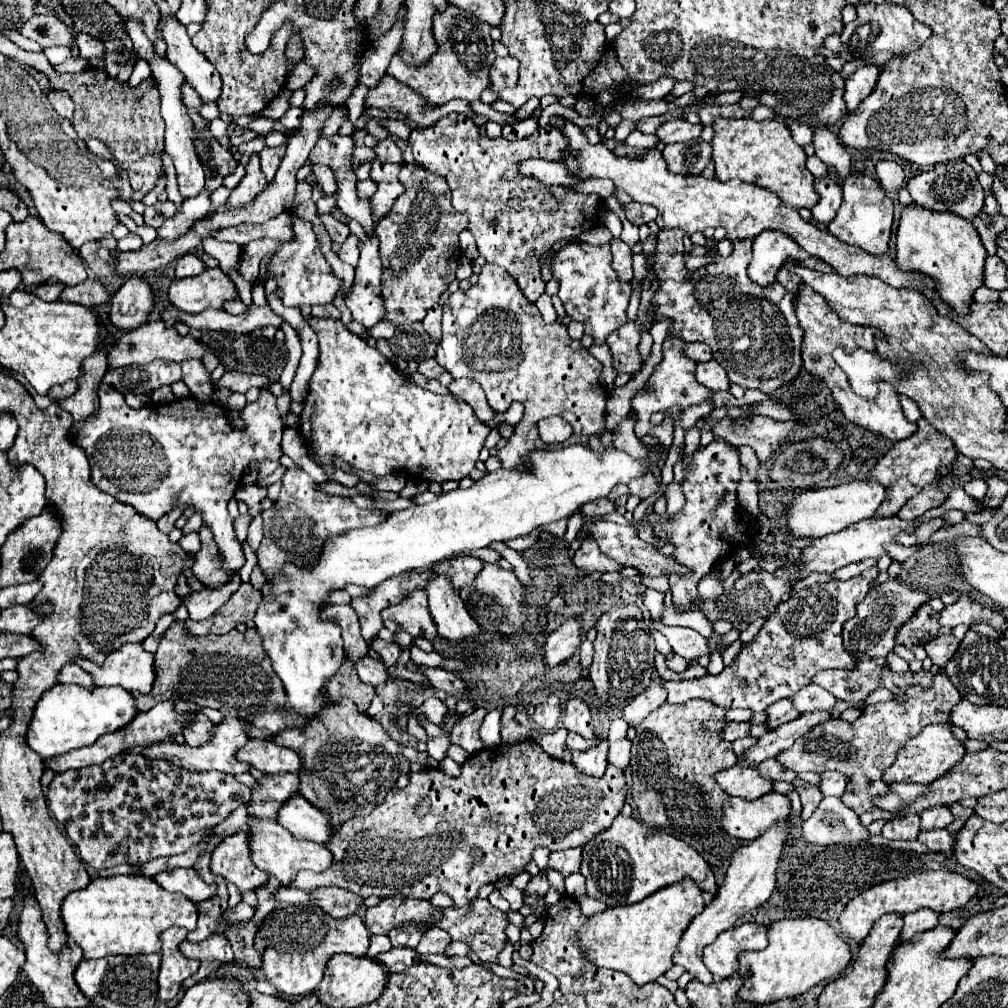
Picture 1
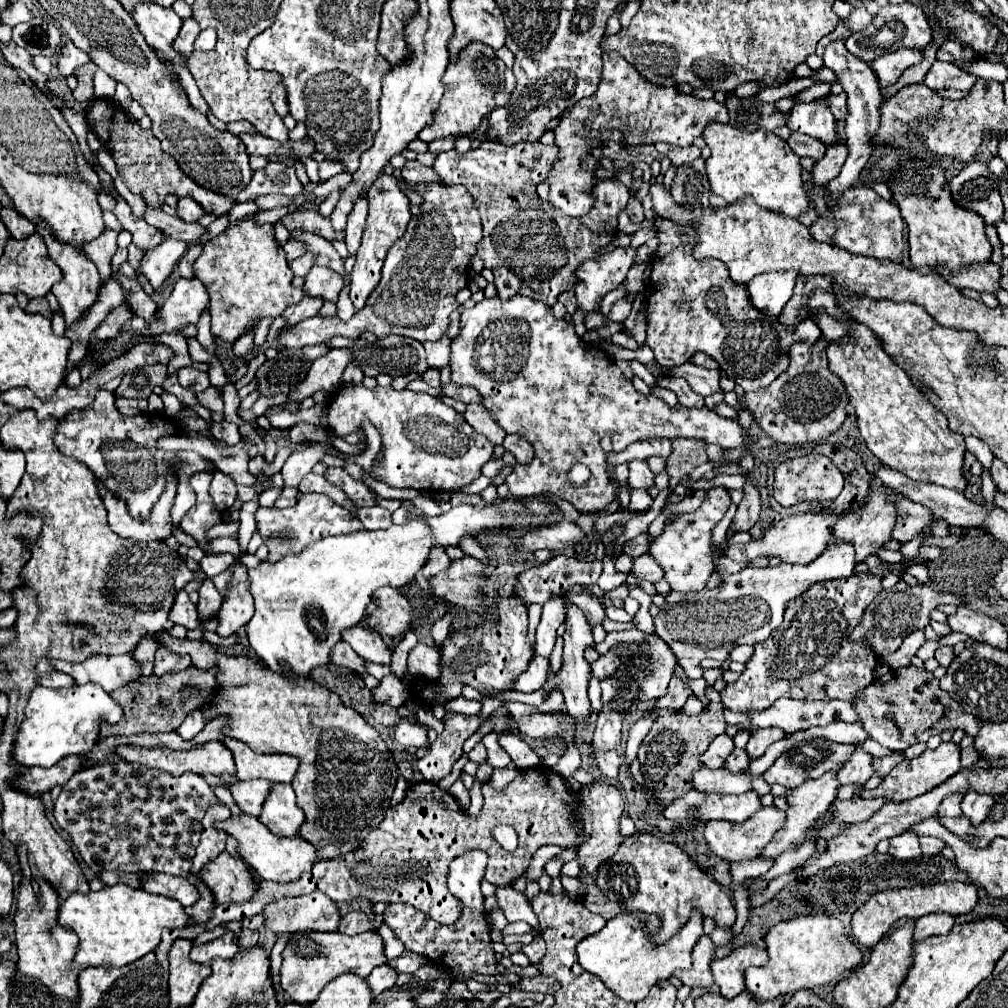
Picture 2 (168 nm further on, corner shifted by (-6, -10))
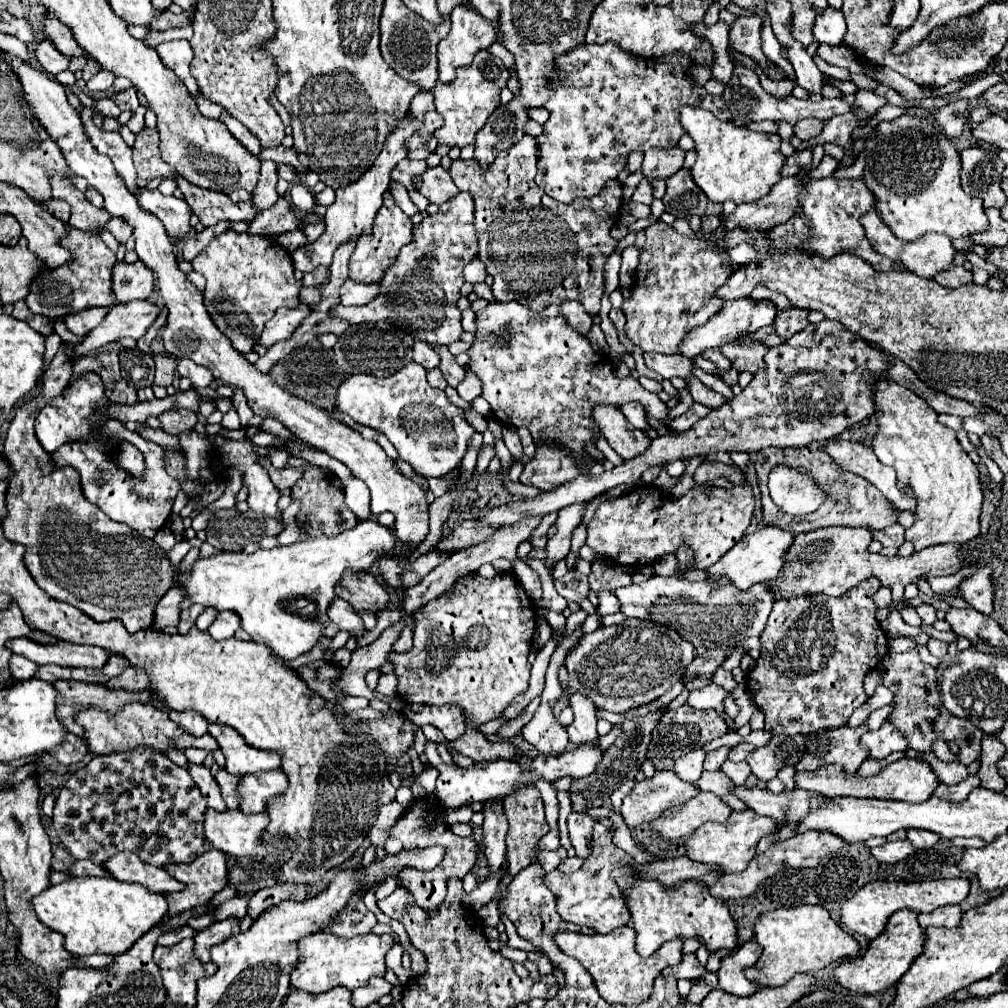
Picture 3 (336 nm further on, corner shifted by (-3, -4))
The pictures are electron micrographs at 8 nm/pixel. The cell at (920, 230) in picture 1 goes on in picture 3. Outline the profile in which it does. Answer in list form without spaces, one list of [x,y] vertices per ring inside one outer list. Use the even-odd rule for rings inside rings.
[[[903,115],[893,121],[881,121],[875,125],[875,135],[865,141],[865,185],[875,195],[875,209],[879,217],[889,225],[889,229],[903,241],[913,241],[927,231],[945,233],[951,239],[969,237],[971,233],[981,233],[987,229],[987,217],[983,213],[983,203],[979,197],[971,197],[961,189],[961,157],[957,147],[949,137],[943,137],[937,129],[937,121],[919,115]]]

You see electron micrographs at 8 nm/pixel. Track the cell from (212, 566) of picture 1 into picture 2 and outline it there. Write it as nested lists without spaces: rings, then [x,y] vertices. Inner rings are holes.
[[[206,579],[202,583],[202,587],[198,589],[198,593],[200,593],[200,601],[198,601],[200,617],[206,619],[210,615],[216,615],[218,613],[218,607],[220,607],[220,593],[214,587],[214,581],[212,579]]]

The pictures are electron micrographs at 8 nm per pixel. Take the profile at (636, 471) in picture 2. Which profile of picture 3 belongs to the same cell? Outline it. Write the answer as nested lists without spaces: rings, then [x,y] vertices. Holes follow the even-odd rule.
[[[597,405],[597,409],[593,409],[593,421],[597,421],[607,443],[625,461],[643,453],[651,445],[651,439],[635,429],[615,405]]]

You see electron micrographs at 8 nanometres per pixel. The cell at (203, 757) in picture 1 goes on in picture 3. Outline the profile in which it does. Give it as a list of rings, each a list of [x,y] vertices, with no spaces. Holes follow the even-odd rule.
[[[129,703],[125,705],[121,711],[117,711],[115,715],[109,715],[97,707],[89,707],[85,711],[77,713],[77,723],[83,727],[83,741],[87,743],[87,747],[95,753],[95,755],[107,755],[107,753],[115,753],[115,751],[125,751],[125,749],[133,749],[137,745],[149,745],[153,747],[154,752],[163,753],[165,747],[181,748],[186,750],[189,747],[214,752],[219,749],[217,741],[213,737],[203,735],[203,737],[194,737],[184,731],[179,726],[174,726],[165,709],[159,709],[151,703]]]

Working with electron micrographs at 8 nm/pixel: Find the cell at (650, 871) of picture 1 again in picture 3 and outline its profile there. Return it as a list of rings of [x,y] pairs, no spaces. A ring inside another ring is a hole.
[[[619,867],[613,871],[613,879],[617,881],[617,885],[623,889],[625,897],[627,897],[627,905],[631,911],[631,919],[633,919],[633,929],[637,933],[635,937],[635,949],[641,957],[649,957],[651,953],[655,953],[665,941],[671,941],[675,937],[681,939],[697,939],[701,945],[707,947],[709,953],[717,951],[717,949],[737,949],[737,927],[735,921],[729,915],[727,905],[721,899],[715,899],[709,895],[709,891],[705,889],[705,885],[701,883],[691,883],[685,881],[681,887],[673,889],[673,891],[665,891],[663,885],[659,881],[645,881],[645,879],[637,879],[633,875],[633,871],[629,867]]]

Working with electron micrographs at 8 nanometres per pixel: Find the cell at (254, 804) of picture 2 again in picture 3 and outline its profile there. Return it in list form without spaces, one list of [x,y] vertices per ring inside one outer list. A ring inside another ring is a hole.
[[[219,769],[217,775],[215,775],[219,787],[221,787],[221,795],[223,795],[223,801],[229,809],[239,809],[239,799],[237,799],[237,783],[241,777],[237,775],[231,775],[227,773],[225,769]]]

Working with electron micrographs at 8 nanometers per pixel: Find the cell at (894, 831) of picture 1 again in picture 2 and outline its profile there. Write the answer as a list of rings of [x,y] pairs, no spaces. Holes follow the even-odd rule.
[[[906,831],[898,837],[892,837],[888,853],[896,859],[902,859],[902,861],[918,859],[922,855],[920,845],[918,845],[918,833],[916,831]]]

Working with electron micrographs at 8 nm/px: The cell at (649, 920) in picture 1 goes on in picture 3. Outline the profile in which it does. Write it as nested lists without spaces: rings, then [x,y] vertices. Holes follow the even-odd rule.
[[[617,927],[613,933],[601,935],[581,935],[581,933],[555,933],[553,937],[557,941],[557,947],[565,953],[575,957],[593,977],[593,983],[599,991],[599,995],[607,1003],[621,1003],[621,1005],[637,1005],[643,1003],[653,989],[655,977],[665,969],[681,963],[681,939],[667,941],[657,953],[643,959],[635,951],[635,931],[631,927]]]

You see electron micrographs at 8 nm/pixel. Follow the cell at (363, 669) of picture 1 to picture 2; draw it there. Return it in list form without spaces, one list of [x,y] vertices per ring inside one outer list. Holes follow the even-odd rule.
[[[340,643],[334,647],[332,651],[332,661],[342,665],[342,667],[350,667],[352,671],[360,673],[360,675],[366,675],[368,669],[366,669],[366,661],[360,659],[360,655],[356,655],[356,651],[352,651],[352,647],[348,647],[348,643]]]

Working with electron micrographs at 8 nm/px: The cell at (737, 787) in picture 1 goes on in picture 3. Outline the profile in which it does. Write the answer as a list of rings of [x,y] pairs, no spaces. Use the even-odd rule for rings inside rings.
[[[699,793],[697,797],[685,801],[683,805],[677,805],[677,807],[661,813],[661,817],[657,817],[657,821],[651,821],[651,829],[657,831],[667,841],[677,841],[677,839],[689,837],[701,823],[707,823],[707,821],[721,821],[723,823],[729,815],[731,815],[731,809],[719,797],[715,797],[713,793]]]

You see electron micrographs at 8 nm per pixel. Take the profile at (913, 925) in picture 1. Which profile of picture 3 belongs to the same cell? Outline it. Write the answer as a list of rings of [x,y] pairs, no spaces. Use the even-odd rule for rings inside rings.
[[[959,905],[939,907],[939,909],[931,911],[931,913],[921,913],[919,915],[919,925],[921,927],[935,925],[935,927],[949,927],[949,929],[953,929],[953,927],[961,925],[961,915],[963,915],[963,911],[961,911]]]

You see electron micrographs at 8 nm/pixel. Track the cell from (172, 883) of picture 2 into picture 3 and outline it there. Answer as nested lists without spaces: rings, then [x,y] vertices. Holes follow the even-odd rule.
[[[121,851],[113,857],[109,857],[109,861],[103,861],[101,865],[105,867],[105,871],[111,877],[125,881],[125,883],[141,883],[143,887],[147,887],[153,893],[181,891],[185,887],[183,883],[175,881],[165,869],[149,865],[129,851]]]

